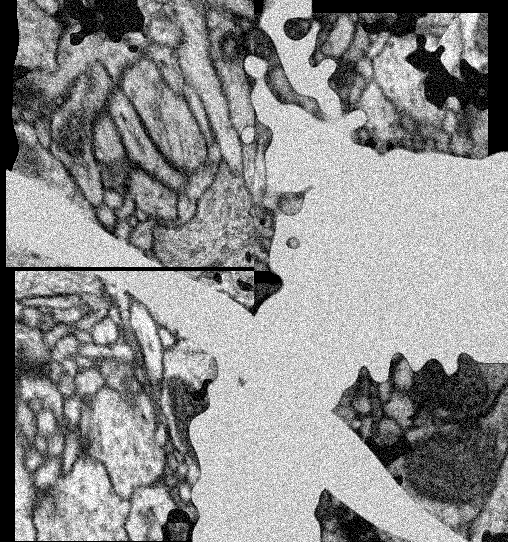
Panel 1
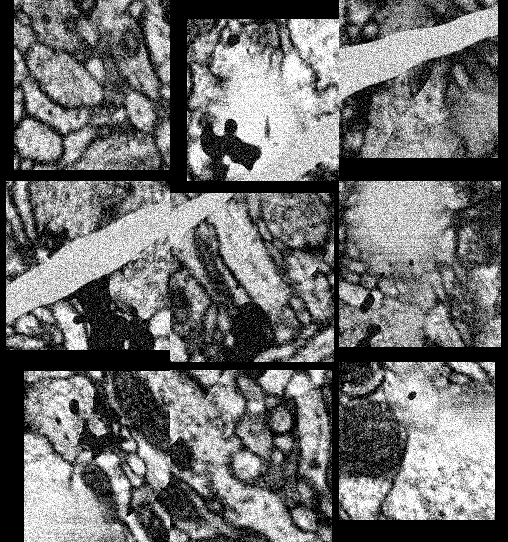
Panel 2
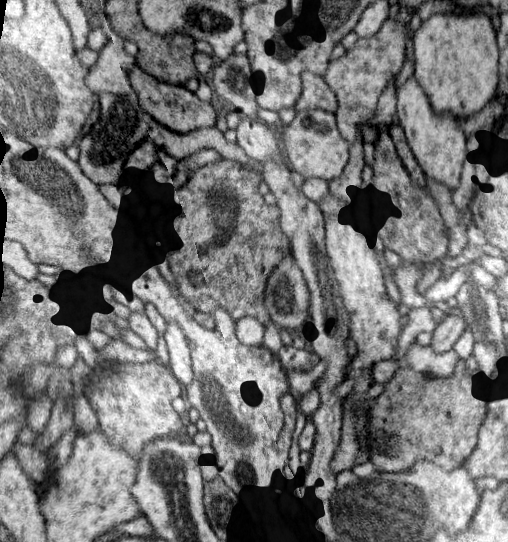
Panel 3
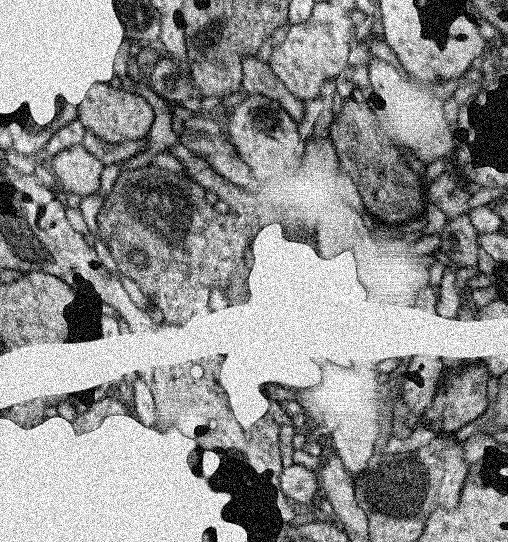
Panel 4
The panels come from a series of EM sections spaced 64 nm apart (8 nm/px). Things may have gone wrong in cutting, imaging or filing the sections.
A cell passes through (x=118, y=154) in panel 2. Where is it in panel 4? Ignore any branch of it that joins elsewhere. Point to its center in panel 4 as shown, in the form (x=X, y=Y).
(x=159, y=232)

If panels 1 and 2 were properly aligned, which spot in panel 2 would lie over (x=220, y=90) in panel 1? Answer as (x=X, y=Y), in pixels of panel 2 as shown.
(x=125, y=67)

